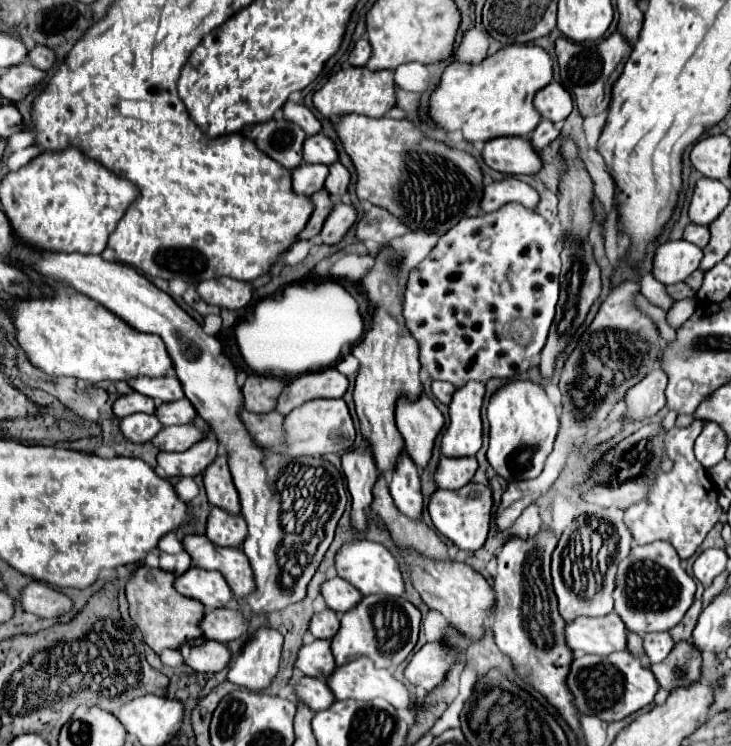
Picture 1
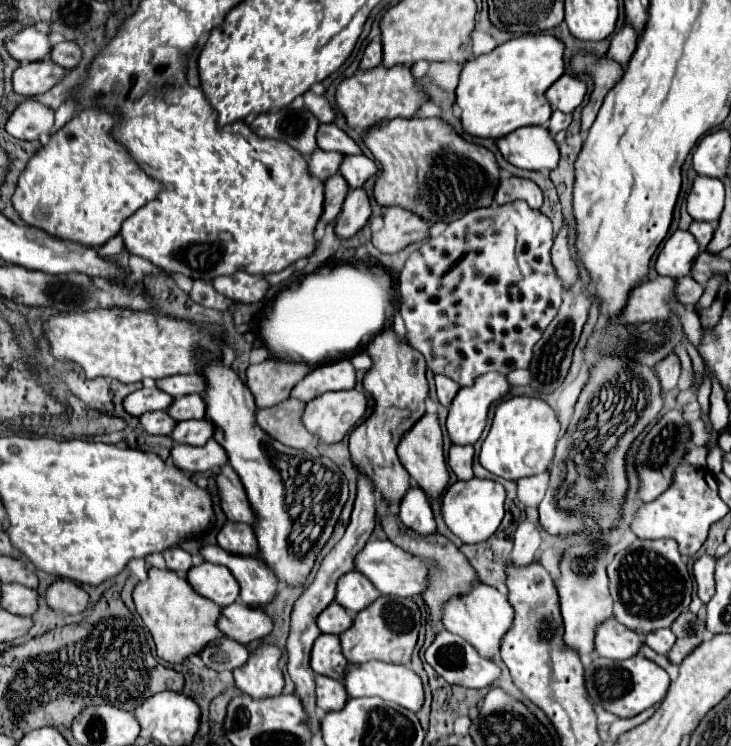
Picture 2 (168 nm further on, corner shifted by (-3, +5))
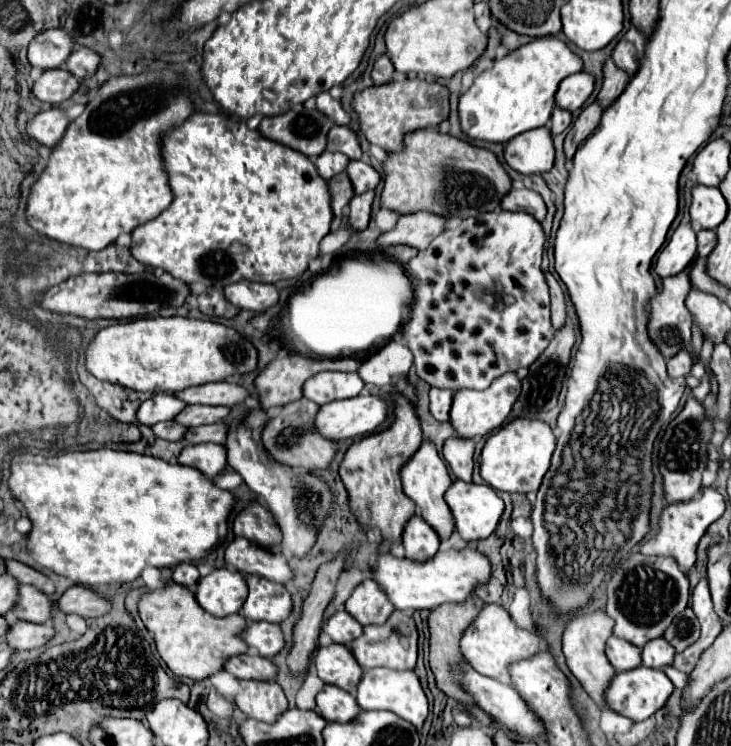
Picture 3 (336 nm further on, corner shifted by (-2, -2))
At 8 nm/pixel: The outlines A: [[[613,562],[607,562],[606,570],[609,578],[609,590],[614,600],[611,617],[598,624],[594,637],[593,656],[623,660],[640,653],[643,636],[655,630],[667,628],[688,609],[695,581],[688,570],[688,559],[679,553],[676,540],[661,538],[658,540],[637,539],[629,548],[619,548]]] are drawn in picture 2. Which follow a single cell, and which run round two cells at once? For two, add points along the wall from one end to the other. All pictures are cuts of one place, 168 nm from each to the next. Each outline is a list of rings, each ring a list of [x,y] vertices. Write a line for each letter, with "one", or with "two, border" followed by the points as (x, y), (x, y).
A: two, border (611, 615), (623, 625), (642, 636)

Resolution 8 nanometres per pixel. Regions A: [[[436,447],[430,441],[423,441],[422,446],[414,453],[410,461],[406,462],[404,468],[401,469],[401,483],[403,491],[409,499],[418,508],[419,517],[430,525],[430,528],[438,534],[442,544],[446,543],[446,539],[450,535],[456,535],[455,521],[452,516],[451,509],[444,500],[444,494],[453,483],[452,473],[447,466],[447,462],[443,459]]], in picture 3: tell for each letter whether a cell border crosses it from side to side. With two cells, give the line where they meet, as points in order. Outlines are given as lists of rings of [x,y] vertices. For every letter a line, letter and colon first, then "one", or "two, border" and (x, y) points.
A: one

